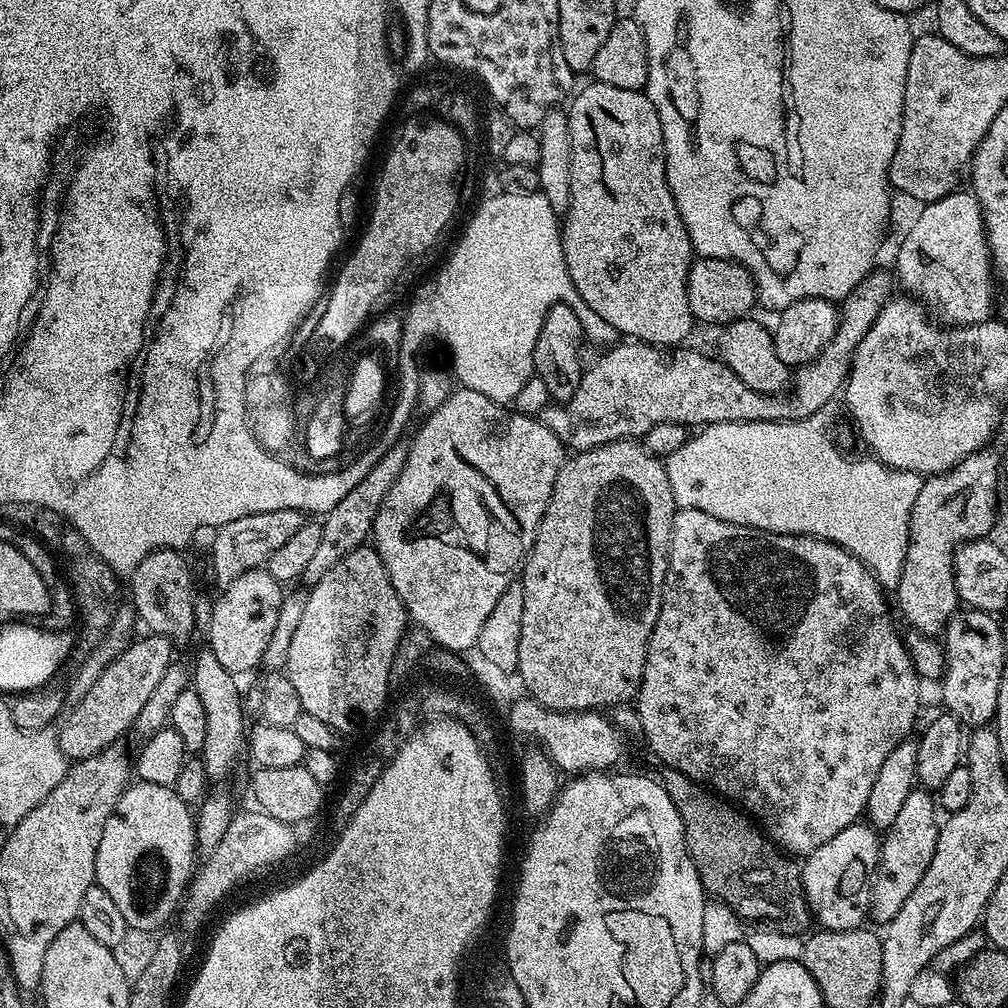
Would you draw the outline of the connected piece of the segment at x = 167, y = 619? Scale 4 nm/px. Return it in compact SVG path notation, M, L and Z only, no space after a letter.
M156 548L132 572L132 604L141 625L154 636L167 636L173 642L184 640L196 627L192 572L184 561L185 553L174 548Z

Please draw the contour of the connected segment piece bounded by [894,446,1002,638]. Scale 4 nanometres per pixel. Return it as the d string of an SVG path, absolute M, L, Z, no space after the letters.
M989 446L962 458L950 470L929 476L924 481L914 510L910 510L910 534L902 578L894 590L896 604L909 629L936 638L961 607L954 582L952 560L956 549L969 540L982 540L996 524L996 491L1002 487L1002 457Z

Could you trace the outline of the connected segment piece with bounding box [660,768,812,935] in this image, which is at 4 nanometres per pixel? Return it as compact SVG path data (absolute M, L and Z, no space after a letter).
M673 768L663 769L661 773L663 789L669 795L674 808L678 810L678 816L682 818L687 853L698 870L705 893L711 899L727 905L745 921L772 924L783 922L781 925L792 935L803 935L808 924L811 925L812 915L805 901L804 888L801 886L801 865L777 848L750 816L701 782L692 780Z

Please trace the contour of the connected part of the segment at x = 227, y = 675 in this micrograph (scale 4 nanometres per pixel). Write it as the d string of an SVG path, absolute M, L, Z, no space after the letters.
M203 650L204 652L200 652L196 656L196 669L192 668L190 672L190 687L196 691L198 694L198 698L202 698L202 706L206 709L206 742L204 743L204 747L202 749L202 759L204 762L204 769L206 770L206 774L208 775L209 781L216 782L216 780L224 780L228 775L231 774L232 771L236 768L236 763L240 760L240 754L243 755L243 752L246 748L246 724L244 728L244 712L246 713L246 704L242 699L242 692L240 696L240 688L236 685L237 677L230 670L226 670L226 666L222 666L222 662L218 662L218 658L214 658L214 654L211 650Z

